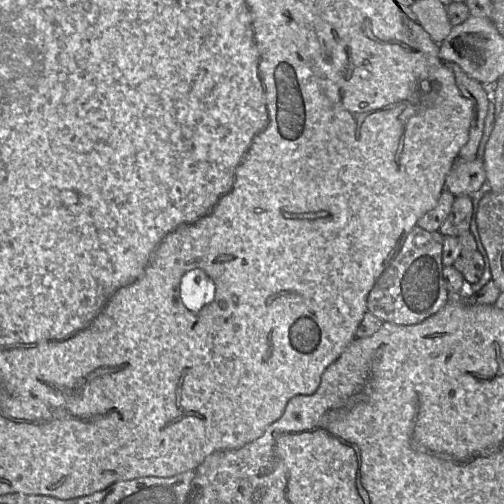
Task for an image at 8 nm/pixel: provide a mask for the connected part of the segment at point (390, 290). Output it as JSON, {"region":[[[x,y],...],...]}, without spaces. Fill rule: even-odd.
{"region":[[[415,225],[369,292],[367,311],[383,323],[411,325],[440,310],[449,300],[447,281],[443,276],[443,239],[439,231],[427,231]]]}

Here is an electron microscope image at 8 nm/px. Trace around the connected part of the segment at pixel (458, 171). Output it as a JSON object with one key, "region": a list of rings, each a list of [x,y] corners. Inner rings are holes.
{"region":[[[477,156],[474,160],[465,161],[456,159],[452,169],[445,179],[445,189],[455,197],[473,195],[486,181],[486,172],[482,159]]]}

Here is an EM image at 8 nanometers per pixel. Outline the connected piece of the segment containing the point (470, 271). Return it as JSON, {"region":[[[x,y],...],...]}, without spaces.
{"region":[[[470,230],[458,236],[461,252],[452,264],[468,284],[476,283],[483,274],[484,260]]]}

